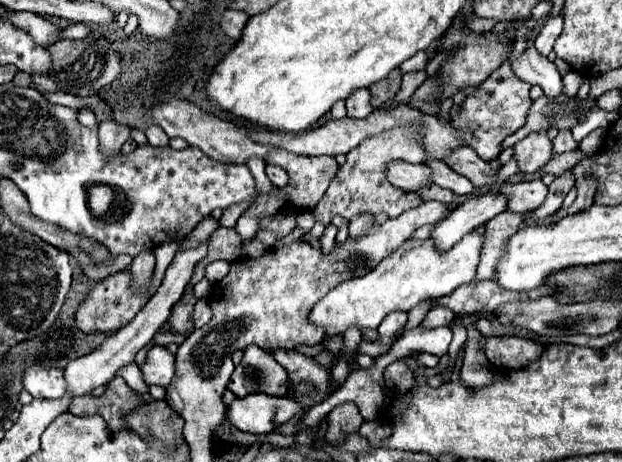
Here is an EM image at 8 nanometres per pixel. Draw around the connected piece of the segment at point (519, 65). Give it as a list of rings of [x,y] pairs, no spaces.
[[[534,46],[528,48],[518,60],[512,62],[512,70],[522,80],[542,86],[544,94],[550,100],[558,98],[558,94],[564,94],[560,72],[556,70],[556,66],[552,62],[548,62],[546,56],[538,54],[538,50]]]

